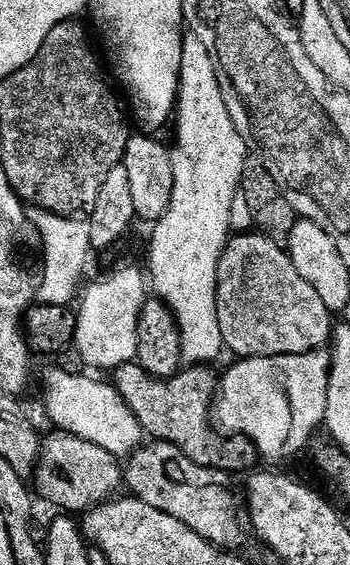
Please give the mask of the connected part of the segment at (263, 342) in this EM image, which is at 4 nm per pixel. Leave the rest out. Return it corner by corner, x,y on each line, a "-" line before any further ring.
238,233
227,239
226,248
220,257
220,265
218,266
218,316
220,317
220,333
222,334
222,342
227,352
231,351
234,357
238,359
251,359
252,357
280,357
281,355
303,355
309,351
323,350
331,342
332,339
332,313
324,305
324,301
320,301
316,289
312,289
312,285
308,285
308,281
304,281
304,277
300,277
300,272
296,269
296,265
292,265
290,260
290,252
281,243
276,243
267,235
261,233

